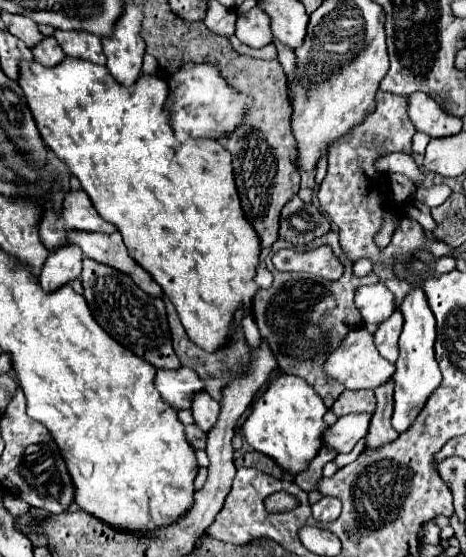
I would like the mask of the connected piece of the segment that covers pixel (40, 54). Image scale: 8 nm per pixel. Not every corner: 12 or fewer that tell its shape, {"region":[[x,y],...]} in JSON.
{"region":[[53,36],[33,46],[35,60],[55,66],[65,58]]}

